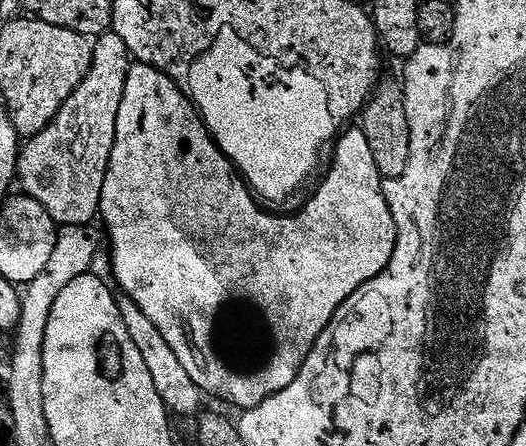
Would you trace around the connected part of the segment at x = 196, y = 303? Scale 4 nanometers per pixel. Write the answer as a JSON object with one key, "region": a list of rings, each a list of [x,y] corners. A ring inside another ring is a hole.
{"region":[[[134,62],[130,66],[123,89],[123,105],[119,105],[115,145],[111,149],[107,177],[103,181],[99,215],[102,220],[105,218],[105,227],[109,230],[109,247],[113,250],[113,275],[118,283],[116,286],[121,286],[120,290],[124,295],[131,297],[131,301],[135,301],[135,305],[139,305],[139,309],[143,309],[147,317],[151,317],[151,325],[161,330],[163,341],[167,341],[167,345],[175,349],[175,357],[179,357],[191,381],[195,381],[195,385],[199,385],[199,389],[206,396],[214,395],[225,403],[234,403],[237,409],[248,409],[258,407],[267,397],[287,389],[287,385],[295,381],[299,369],[303,369],[303,361],[307,361],[315,341],[323,333],[323,329],[327,329],[339,305],[343,305],[343,301],[347,301],[347,297],[355,293],[355,289],[383,273],[383,269],[391,261],[395,253],[397,226],[383,197],[383,180],[375,165],[371,145],[367,145],[367,137],[360,129],[353,129],[344,135],[345,132],[336,140],[337,167],[333,167],[333,175],[329,175],[329,183],[323,189],[323,197],[314,200],[309,211],[299,220],[265,219],[265,215],[259,213],[250,188],[236,183],[224,160],[220,160],[217,151],[212,148],[202,122],[195,117],[192,103],[177,88],[171,77],[146,63]]]}

